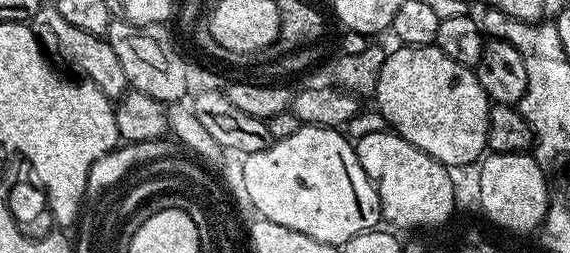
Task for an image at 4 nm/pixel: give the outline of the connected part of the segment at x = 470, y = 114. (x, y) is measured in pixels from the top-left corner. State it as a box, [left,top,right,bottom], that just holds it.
[375,45,491,165]

